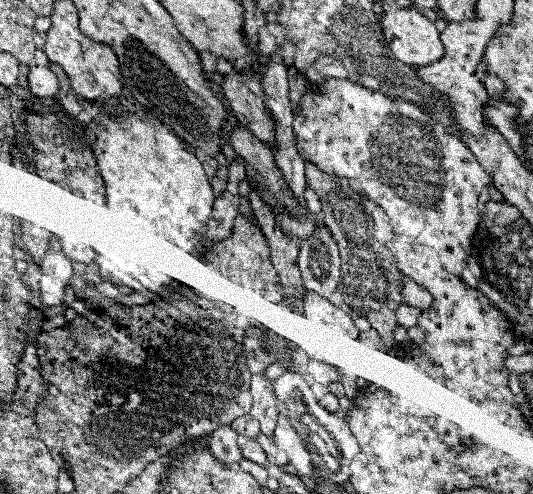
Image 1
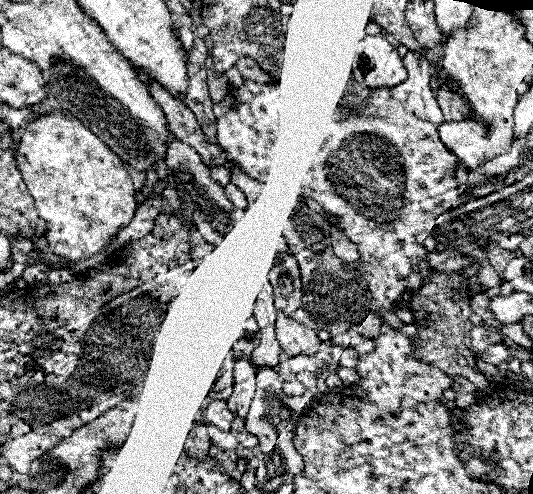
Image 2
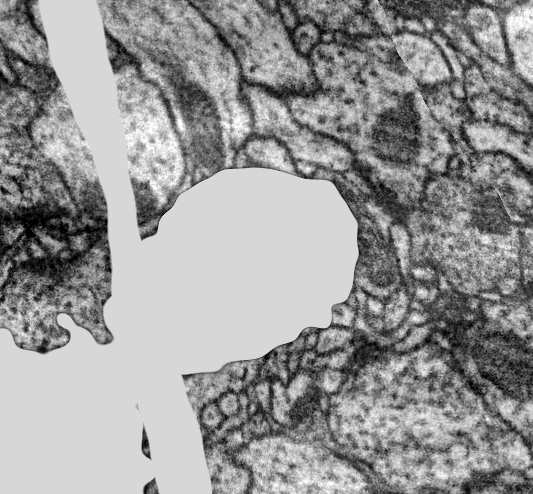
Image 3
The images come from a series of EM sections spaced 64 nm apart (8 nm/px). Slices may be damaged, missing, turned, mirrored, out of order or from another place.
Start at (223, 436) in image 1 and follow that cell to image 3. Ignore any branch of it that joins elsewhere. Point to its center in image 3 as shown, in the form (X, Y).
(211, 417)

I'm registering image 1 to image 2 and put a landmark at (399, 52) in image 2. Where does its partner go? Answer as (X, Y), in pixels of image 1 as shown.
(436, 29)

